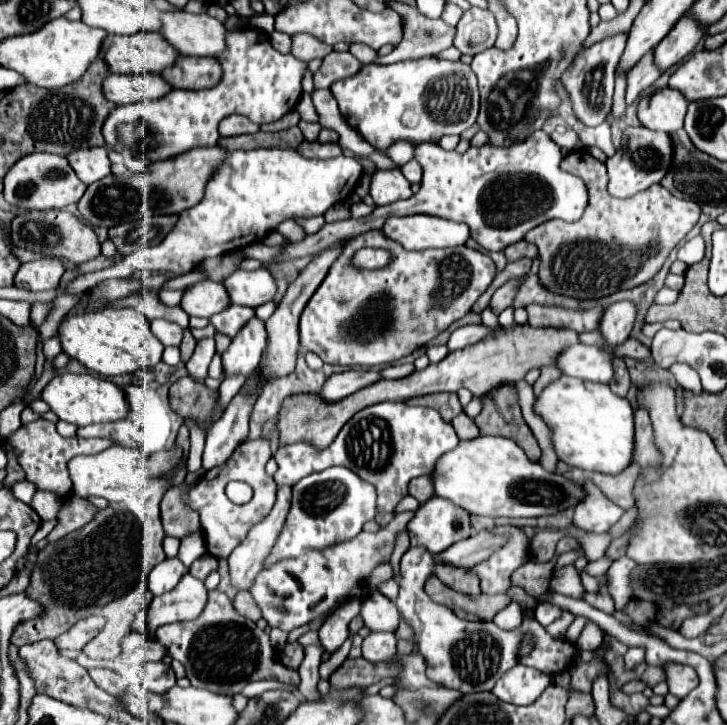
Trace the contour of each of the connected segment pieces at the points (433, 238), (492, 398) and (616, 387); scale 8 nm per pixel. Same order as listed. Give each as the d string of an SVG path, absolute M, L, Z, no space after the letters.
M427 214L389 218L383 232L407 250L463 246L471 236L465 224Z
M501 386L489 394L483 396L483 410L479 418L475 418L477 426L481 428L483 434L495 434L495 436L505 436L517 442L525 454L531 460L541 458L541 448L525 424L519 404L515 402L515 390L513 386Z
M617 358L617 360L615 360L615 378L611 380L609 388L611 388L617 396L625 398L625 396L627 396L627 392L629 392L629 386L631 386L631 380L629 380L627 366L625 366L623 358Z

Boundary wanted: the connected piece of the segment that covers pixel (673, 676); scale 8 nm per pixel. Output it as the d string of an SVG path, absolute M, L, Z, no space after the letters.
M667 664L665 666L667 672L667 684L669 684L669 692L675 694L677 698L685 698L693 688L697 688L699 678L697 672L691 666L683 666L683 664Z

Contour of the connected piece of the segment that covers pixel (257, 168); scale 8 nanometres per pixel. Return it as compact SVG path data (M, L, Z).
M259 148L227 154L225 166L207 184L205 196L193 208L183 210L175 230L159 246L143 248L123 258L123 278L135 272L171 272L183 276L209 258L241 250L261 242L275 226L293 216L321 216L333 204L345 200L361 178L363 166L355 158L337 156L331 160L309 160L295 150Z

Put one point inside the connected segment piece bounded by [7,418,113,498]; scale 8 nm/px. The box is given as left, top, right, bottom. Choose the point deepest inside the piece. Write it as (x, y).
(43, 453)

